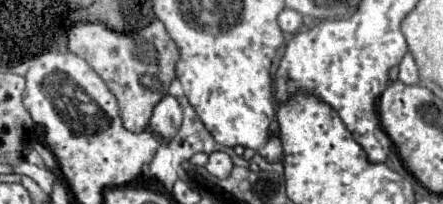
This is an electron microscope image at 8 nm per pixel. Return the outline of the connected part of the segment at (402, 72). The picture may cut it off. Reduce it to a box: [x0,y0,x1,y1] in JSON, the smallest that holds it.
[399,53,419,85]

